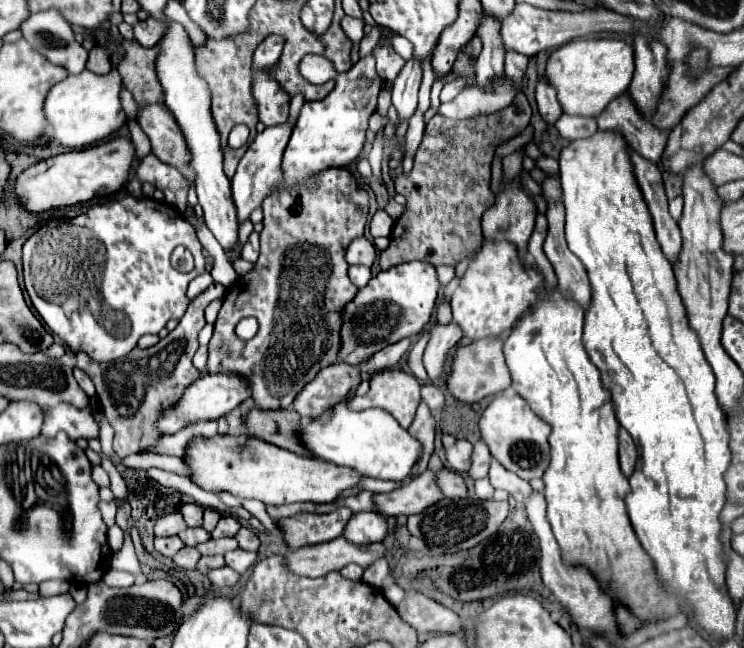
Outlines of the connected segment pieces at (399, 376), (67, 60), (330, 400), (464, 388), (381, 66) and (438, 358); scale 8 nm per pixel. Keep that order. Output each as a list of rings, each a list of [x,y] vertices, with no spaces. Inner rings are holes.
[[[385,369],[373,373],[369,379],[369,391],[363,397],[347,401],[351,411],[363,411],[367,407],[379,407],[389,411],[403,429],[413,423],[417,405],[421,401],[419,381],[401,369]]]
[[[49,9],[29,15],[29,19],[23,21],[21,31],[35,49],[55,65],[65,67],[71,75],[85,69],[87,51],[75,41],[71,25],[59,15],[59,11]]]
[[[347,363],[329,365],[301,389],[293,407],[301,417],[319,417],[339,401],[351,397],[359,383],[361,375],[357,367]]]
[[[479,339],[471,341],[465,347],[459,347],[453,355],[451,373],[445,381],[451,397],[463,403],[479,403],[483,397],[505,391],[511,385],[509,369],[503,359],[503,341],[501,339]]]
[[[393,47],[377,49],[375,59],[377,59],[377,73],[383,81],[395,81],[395,77],[399,75],[399,71],[405,65],[405,59],[401,55],[397,55]]]
[[[455,321],[441,325],[435,323],[429,335],[429,343],[425,347],[425,355],[423,355],[423,363],[425,369],[429,373],[431,379],[437,379],[443,375],[443,367],[445,367],[445,357],[449,353],[449,349],[459,343],[459,339],[463,337],[459,325]]]

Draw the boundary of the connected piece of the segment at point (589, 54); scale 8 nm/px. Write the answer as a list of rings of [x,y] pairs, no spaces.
[[[573,39],[559,49],[555,49],[545,67],[545,81],[557,91],[557,101],[567,115],[581,117],[597,117],[605,111],[605,107],[619,95],[623,95],[633,79],[633,47],[621,39]]]

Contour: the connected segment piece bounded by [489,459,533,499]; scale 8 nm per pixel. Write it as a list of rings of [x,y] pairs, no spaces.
[[[493,459],[493,463],[491,463],[489,479],[491,479],[491,485],[493,485],[495,489],[505,489],[505,491],[509,491],[511,495],[513,495],[513,493],[521,493],[525,499],[529,499],[531,493],[533,493],[533,487],[531,487],[527,481],[519,479],[515,473],[503,469],[503,465],[499,465],[495,459]]]

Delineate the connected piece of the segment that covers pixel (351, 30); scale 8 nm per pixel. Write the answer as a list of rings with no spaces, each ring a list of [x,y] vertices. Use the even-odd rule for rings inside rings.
[[[345,15],[343,21],[341,21],[341,27],[345,31],[345,35],[353,41],[353,49],[351,50],[351,61],[353,64],[359,61],[359,43],[363,39],[363,27],[365,27],[365,21],[363,19],[355,19],[355,17],[349,17]]]

